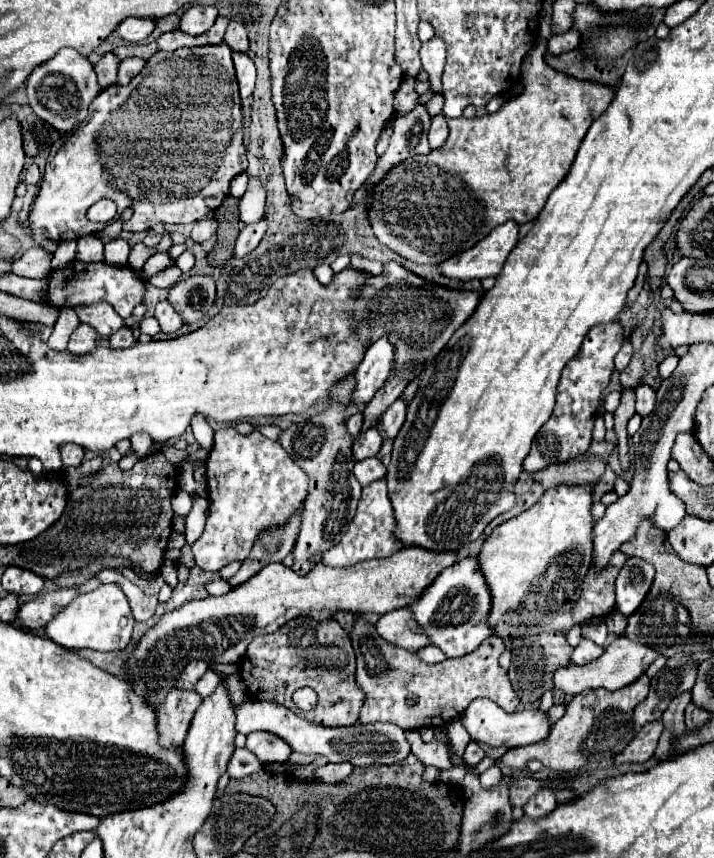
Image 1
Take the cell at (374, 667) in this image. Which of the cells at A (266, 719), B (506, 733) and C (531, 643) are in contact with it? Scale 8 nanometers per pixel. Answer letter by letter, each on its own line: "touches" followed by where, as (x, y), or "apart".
A: touches (384, 721)
B: touches (489, 700)
C: touches (512, 686)

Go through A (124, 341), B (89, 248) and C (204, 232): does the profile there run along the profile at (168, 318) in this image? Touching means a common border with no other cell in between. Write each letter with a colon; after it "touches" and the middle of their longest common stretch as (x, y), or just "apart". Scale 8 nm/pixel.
A: apart
B: apart
C: apart

